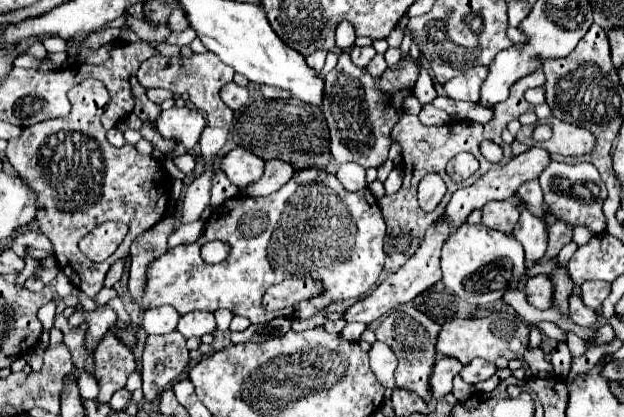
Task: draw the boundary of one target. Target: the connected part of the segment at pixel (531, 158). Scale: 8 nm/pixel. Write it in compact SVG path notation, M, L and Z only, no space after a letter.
M531 147L531 149L527 149L525 153L513 157L507 165L487 171L487 173L485 173L479 181L475 181L471 187L457 189L457 191L453 193L453 197L451 197L449 205L447 205L447 209L445 209L445 215L447 215L447 217L455 223L455 227L457 227L457 225L461 225L461 223L469 217L469 213L471 213L473 209L481 209L487 201L491 201L491 199L511 199L511 197L515 195L515 191L517 191L525 181L537 179L537 177L545 171L545 167L547 167L549 163L551 163L551 153L543 151L541 147Z

